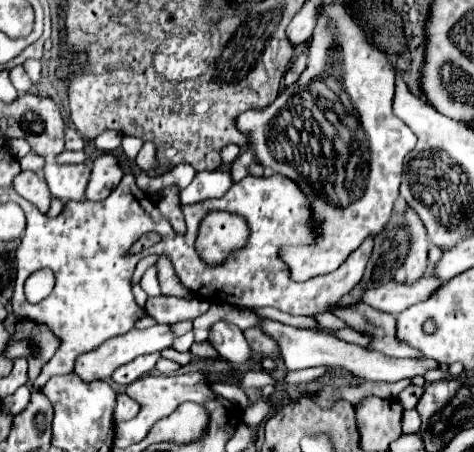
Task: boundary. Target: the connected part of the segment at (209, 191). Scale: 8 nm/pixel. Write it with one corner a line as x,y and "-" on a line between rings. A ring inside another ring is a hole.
228,169
196,173
194,181
186,189
180,189
180,203
188,205
188,203
212,199
212,197
222,197
232,185
234,181
230,181

